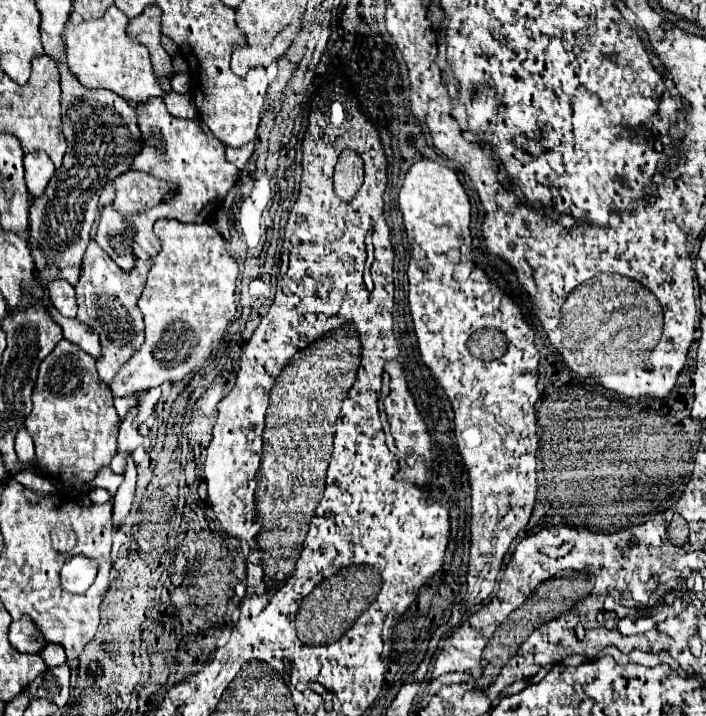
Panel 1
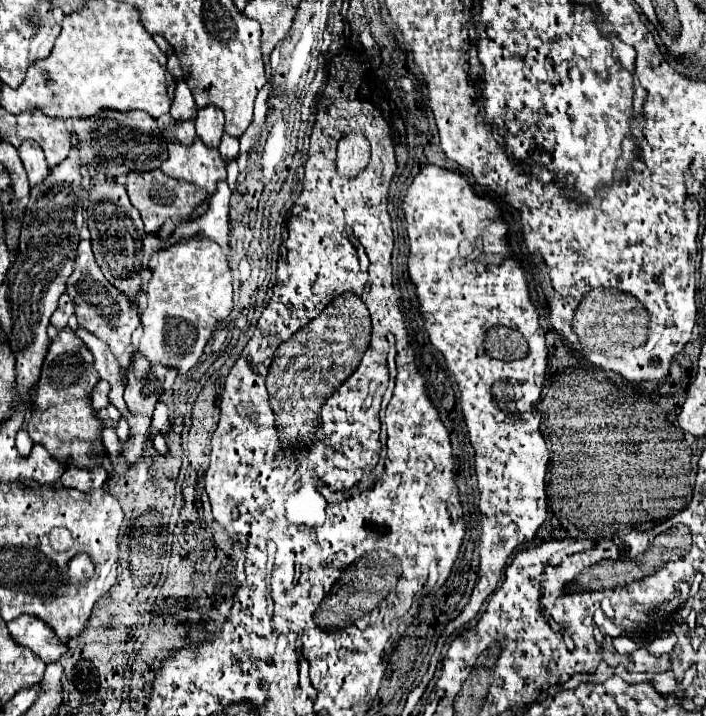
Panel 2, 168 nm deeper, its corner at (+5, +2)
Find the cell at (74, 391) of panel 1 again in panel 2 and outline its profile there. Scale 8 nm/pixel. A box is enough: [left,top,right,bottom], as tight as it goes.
[25,327,109,469]

